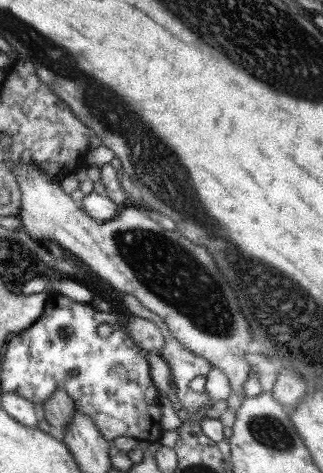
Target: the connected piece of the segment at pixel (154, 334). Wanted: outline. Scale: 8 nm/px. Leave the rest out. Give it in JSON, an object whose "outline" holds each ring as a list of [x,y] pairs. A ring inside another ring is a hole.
{"outline":[[[131,316],[124,326],[124,330],[135,345],[149,353],[154,352],[159,355],[165,346],[165,337],[163,337],[160,328],[147,318]]]}

